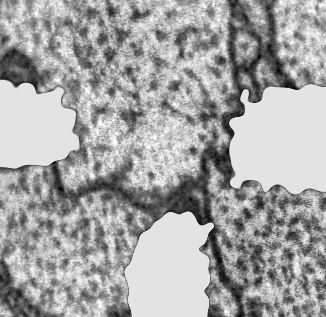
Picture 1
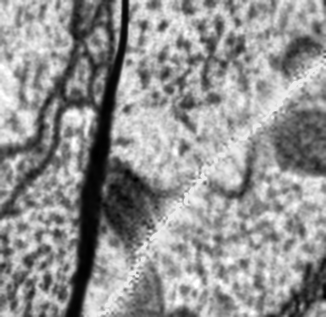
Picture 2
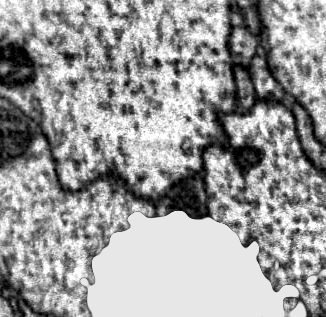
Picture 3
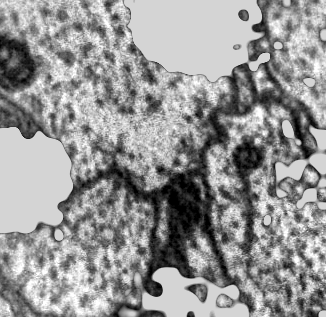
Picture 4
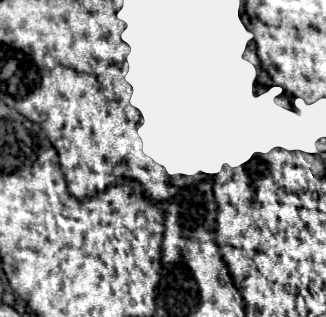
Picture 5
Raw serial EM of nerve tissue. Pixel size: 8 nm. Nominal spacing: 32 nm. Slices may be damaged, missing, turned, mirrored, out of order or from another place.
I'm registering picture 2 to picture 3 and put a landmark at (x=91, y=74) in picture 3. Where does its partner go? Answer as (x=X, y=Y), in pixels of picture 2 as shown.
(x=226, y=65)

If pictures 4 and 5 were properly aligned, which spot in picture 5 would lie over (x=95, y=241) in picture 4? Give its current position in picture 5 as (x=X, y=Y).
(x=103, y=252)

